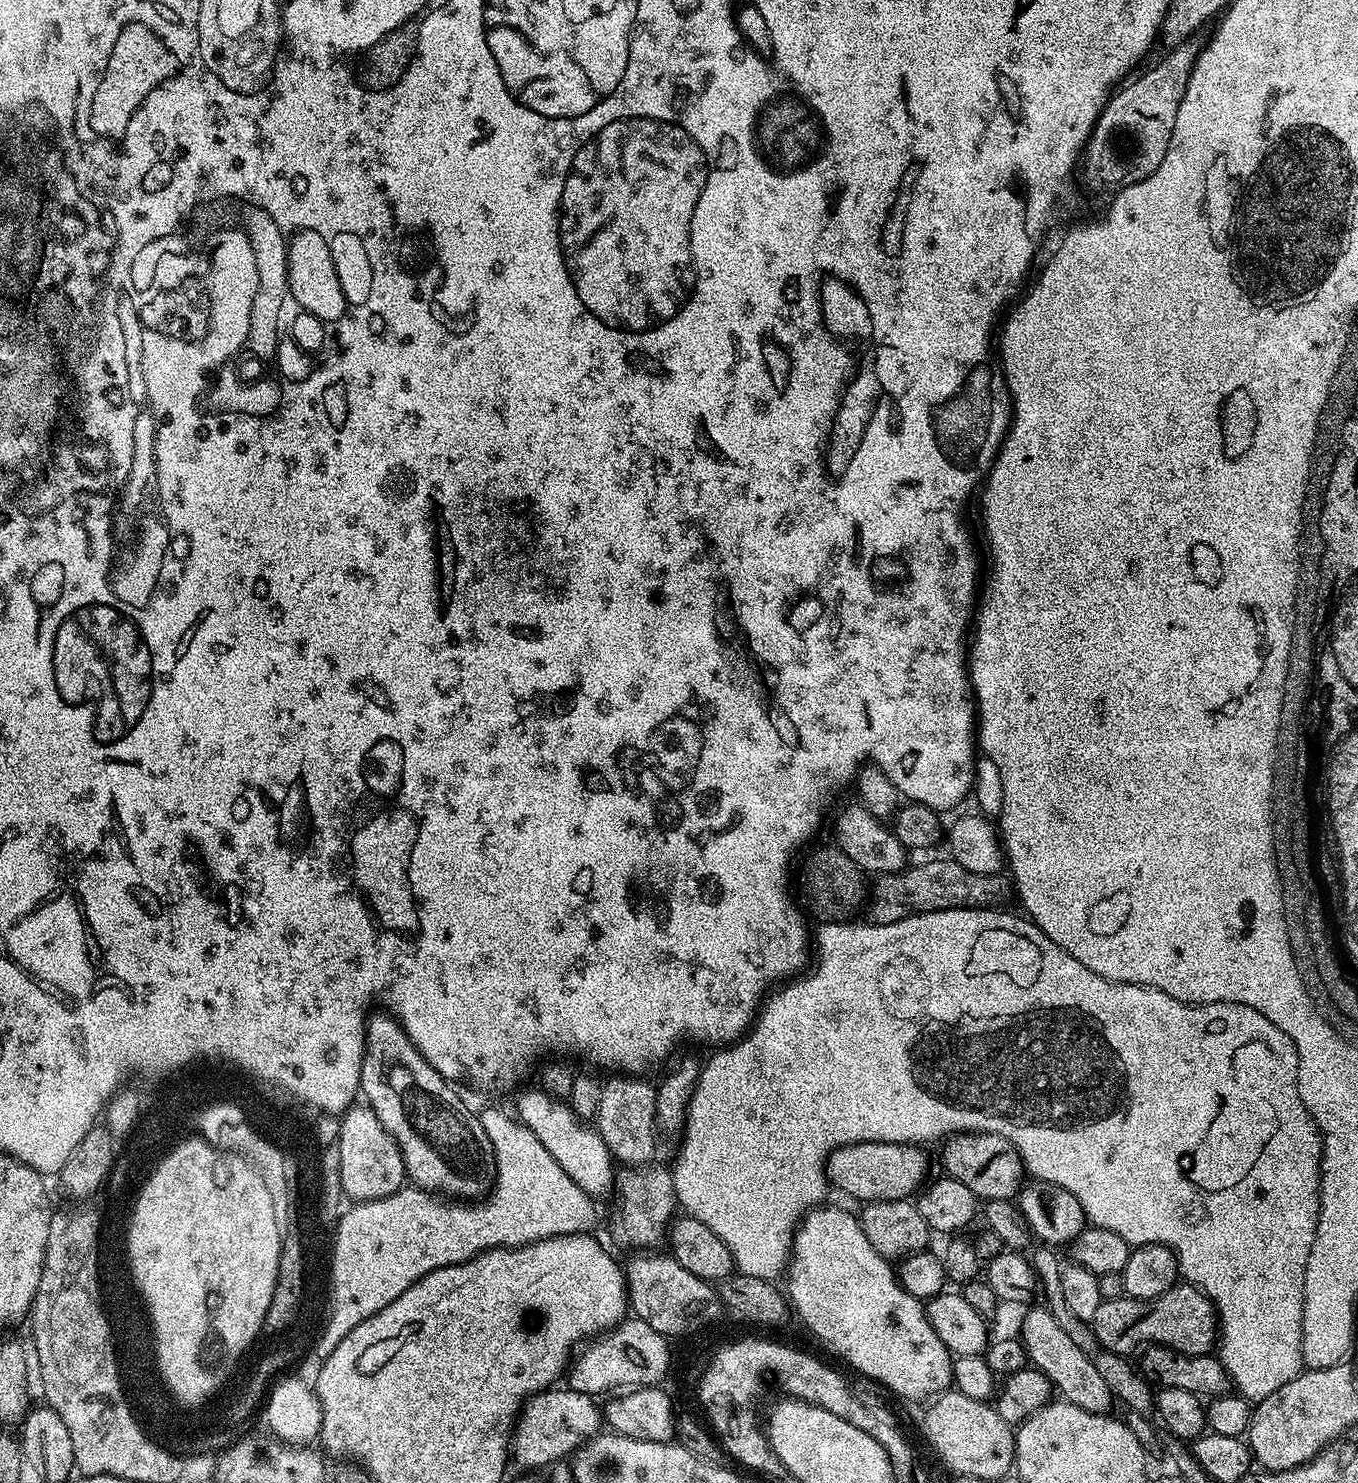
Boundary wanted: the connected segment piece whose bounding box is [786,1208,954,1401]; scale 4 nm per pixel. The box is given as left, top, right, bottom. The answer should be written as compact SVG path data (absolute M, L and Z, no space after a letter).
M812 1208L807 1213L792 1237L787 1280L786 1295L795 1315L797 1312L801 1322L822 1343L829 1344L850 1367L857 1368L862 1375L885 1384L890 1391L908 1400L927 1401L952 1384L952 1353L942 1338L934 1334L934 1326L930 1326L925 1305L904 1289L893 1265L871 1245L855 1211Z

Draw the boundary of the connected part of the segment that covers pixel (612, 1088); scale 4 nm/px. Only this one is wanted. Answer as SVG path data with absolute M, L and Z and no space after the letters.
M616 1074L601 1087L599 1106L594 1117L594 1127L615 1161L629 1167L639 1167L651 1163L656 1150L655 1108L657 1087L640 1076Z

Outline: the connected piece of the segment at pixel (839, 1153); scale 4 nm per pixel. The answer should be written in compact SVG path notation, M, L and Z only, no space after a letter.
M847 1144L828 1155L828 1178L835 1187L837 1184L846 1195L861 1202L903 1200L925 1187L928 1156L924 1151L923 1147L915 1144Z

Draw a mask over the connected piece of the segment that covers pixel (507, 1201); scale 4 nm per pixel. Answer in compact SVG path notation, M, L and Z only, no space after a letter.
M488 1108L485 1112L481 1111L479 1118L493 1144L493 1154L496 1160L494 1187L488 1192L486 1198L479 1202L449 1202L447 1199L430 1191L424 1191L417 1186L405 1186L386 1198L353 1203L351 1205L353 1208L349 1212L347 1209L341 1215L335 1232L340 1238L340 1280L336 1280L336 1284L340 1284L340 1296L336 1296L336 1320L332 1320L332 1328L326 1328L328 1336L322 1336L324 1344L328 1344L328 1340L332 1340L332 1344L338 1346L336 1340L342 1342L360 1322L378 1314L380 1310L385 1310L390 1306L390 1302L394 1302L394 1298L398 1298L406 1290L410 1290L410 1286L414 1286L422 1277L434 1270L472 1260L479 1252L486 1252L490 1248L521 1248L523 1244L533 1244L535 1240L548 1240L551 1236L579 1236L593 1231L592 1223L596 1220L596 1208L592 1205L595 1204L593 1197L588 1196L586 1190L582 1190L582 1186L578 1182L574 1182L574 1178L570 1178L570 1174L566 1174L566 1170L562 1170L562 1166L558 1166L558 1162L552 1157L550 1150L546 1150L546 1146L542 1142L538 1142L536 1135L525 1124L520 1123L515 1115L509 1114L507 1116L500 1108Z

